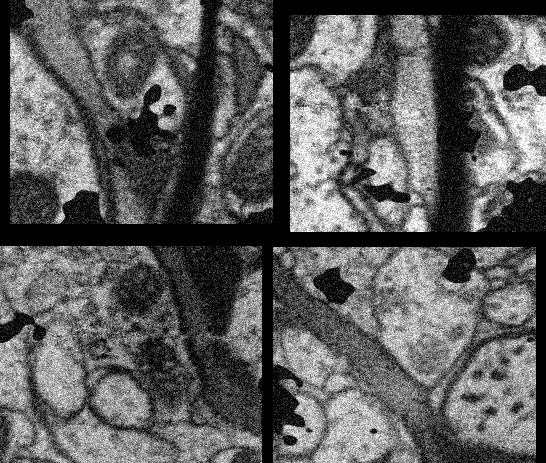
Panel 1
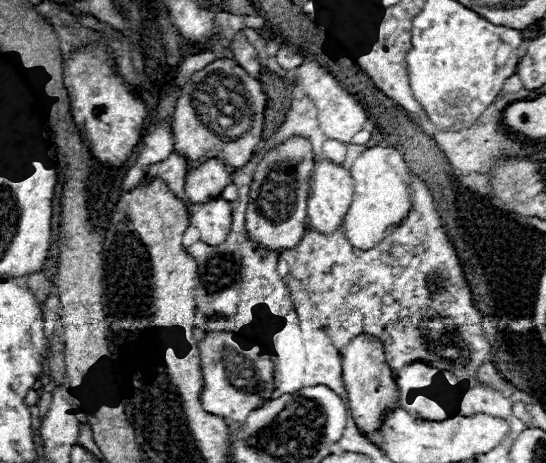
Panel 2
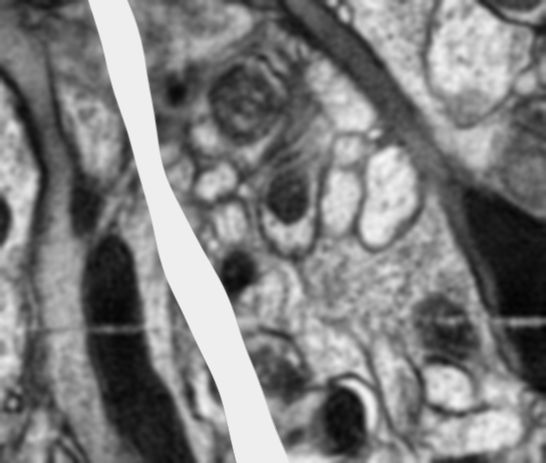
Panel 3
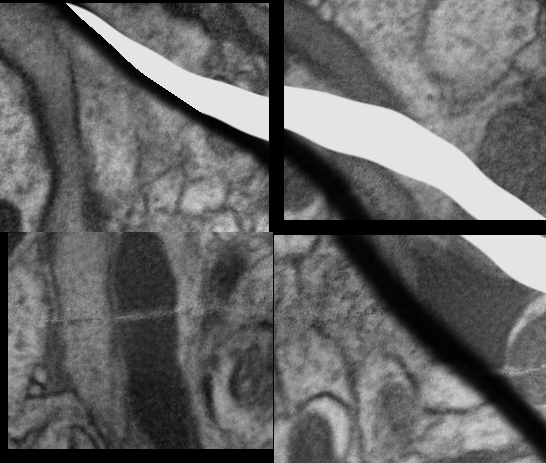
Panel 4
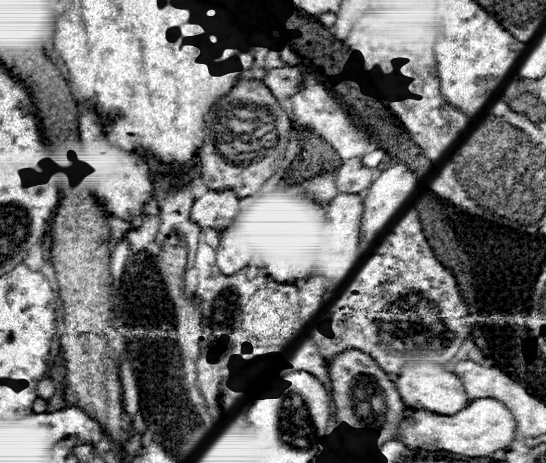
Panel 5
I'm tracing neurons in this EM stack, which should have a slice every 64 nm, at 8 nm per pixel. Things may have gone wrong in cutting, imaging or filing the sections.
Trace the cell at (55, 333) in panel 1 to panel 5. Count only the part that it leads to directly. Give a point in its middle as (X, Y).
(368, 409)

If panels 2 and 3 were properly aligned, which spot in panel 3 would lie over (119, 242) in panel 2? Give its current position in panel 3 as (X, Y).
(103, 247)

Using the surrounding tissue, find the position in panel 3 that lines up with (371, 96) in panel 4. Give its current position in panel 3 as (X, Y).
(384, 102)

